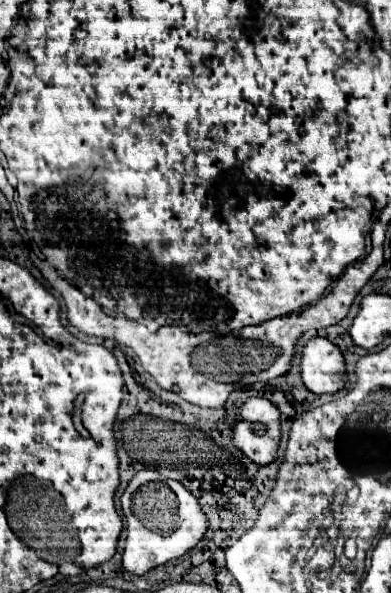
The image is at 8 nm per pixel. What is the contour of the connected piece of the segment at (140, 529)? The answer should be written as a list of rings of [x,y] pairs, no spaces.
[[[155,469],[137,471],[129,479],[121,495],[121,509],[127,519],[123,567],[135,575],[143,575],[153,567],[185,555],[207,531],[207,517],[197,499],[179,481],[163,477]]]

